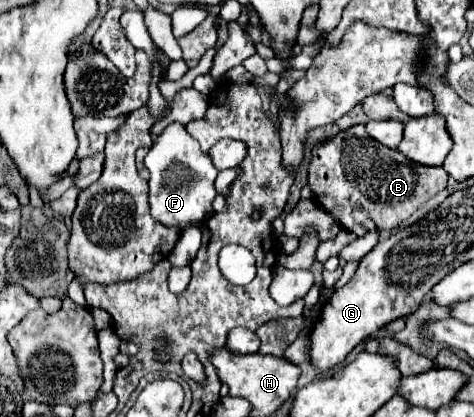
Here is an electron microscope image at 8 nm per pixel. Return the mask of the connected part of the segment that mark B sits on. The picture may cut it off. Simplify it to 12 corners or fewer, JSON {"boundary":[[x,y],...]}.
{"boundary":[[354,125],[314,149],[308,187],[346,231],[392,231],[446,189]]}

